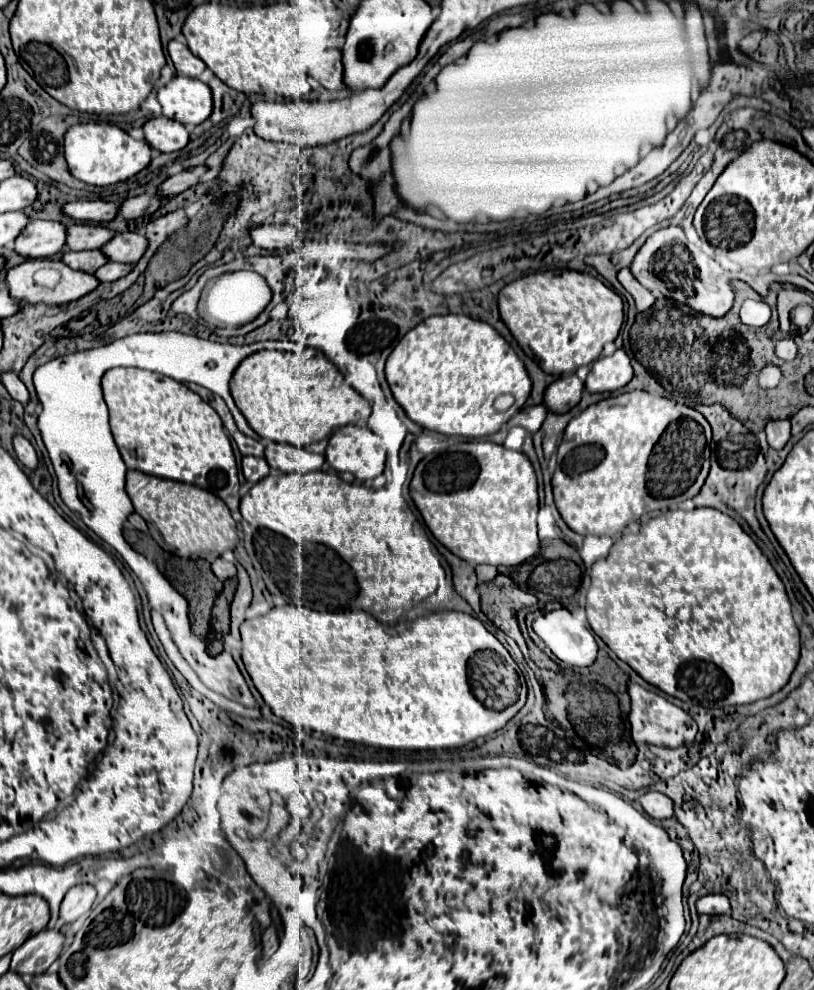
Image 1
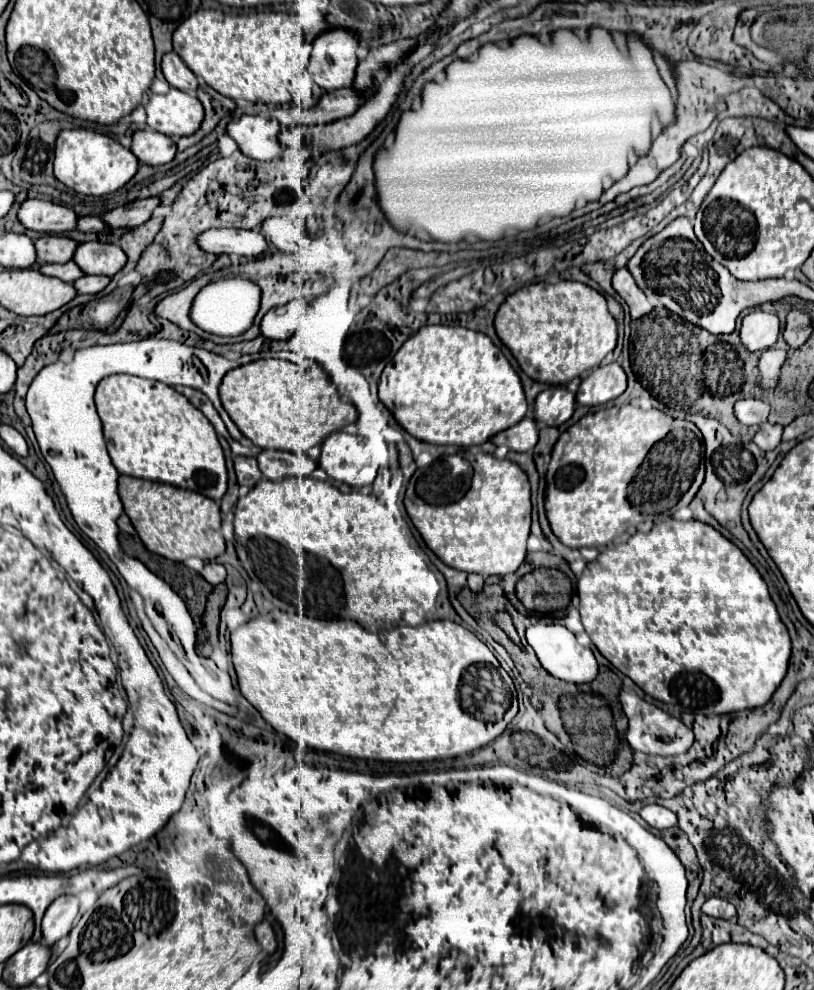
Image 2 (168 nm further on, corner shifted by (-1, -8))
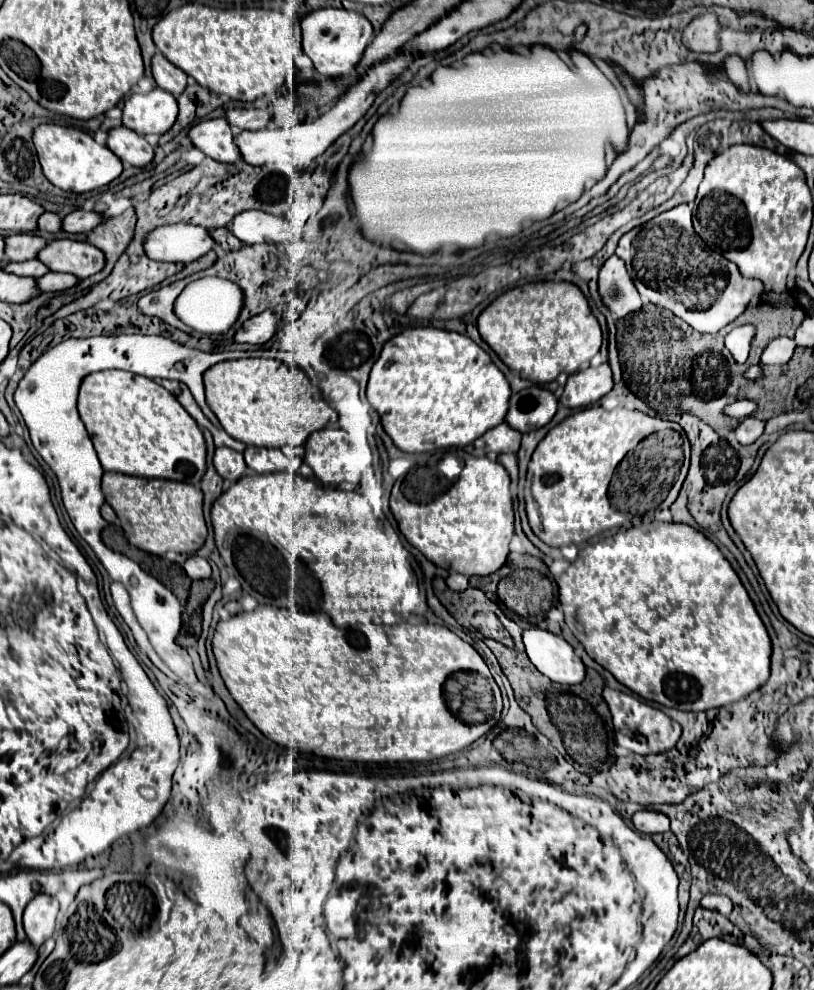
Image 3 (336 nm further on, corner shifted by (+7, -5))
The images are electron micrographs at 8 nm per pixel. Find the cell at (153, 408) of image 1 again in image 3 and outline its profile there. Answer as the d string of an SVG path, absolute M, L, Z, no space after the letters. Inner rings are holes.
M98 371L84 377L80 385L78 411L94 443L104 471L118 471L134 477L184 481L200 487L206 473L206 443L194 417L178 403L178 399L156 381L128 371Z

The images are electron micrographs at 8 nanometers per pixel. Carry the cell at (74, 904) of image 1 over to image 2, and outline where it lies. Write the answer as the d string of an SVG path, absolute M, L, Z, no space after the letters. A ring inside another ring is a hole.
M58 896L44 912L42 918L42 940L46 946L52 946L62 936L66 936L72 928L72 920L78 914L78 898L76 896Z

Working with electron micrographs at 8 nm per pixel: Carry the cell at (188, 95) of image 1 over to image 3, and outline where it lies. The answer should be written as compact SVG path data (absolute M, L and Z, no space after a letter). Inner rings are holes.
M156 87L150 93L132 93L124 103L124 127L148 135L164 135L178 119L178 101L172 93Z

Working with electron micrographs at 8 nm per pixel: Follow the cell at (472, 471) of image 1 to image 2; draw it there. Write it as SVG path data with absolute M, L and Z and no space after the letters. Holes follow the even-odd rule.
M474 452L470 470L454 476L450 464L438 458L428 468L414 472L406 488L404 506L426 546L446 566L468 574L474 572L468 576L472 592L482 590L486 576L516 572L526 558L532 512L530 482L526 472L510 460Z

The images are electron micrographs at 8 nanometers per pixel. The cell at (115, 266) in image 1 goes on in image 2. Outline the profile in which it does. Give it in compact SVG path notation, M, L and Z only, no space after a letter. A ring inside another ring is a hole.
M82 276L74 280L72 286L76 288L78 294L98 294L100 290L106 288L108 282L110 282L108 276Z

